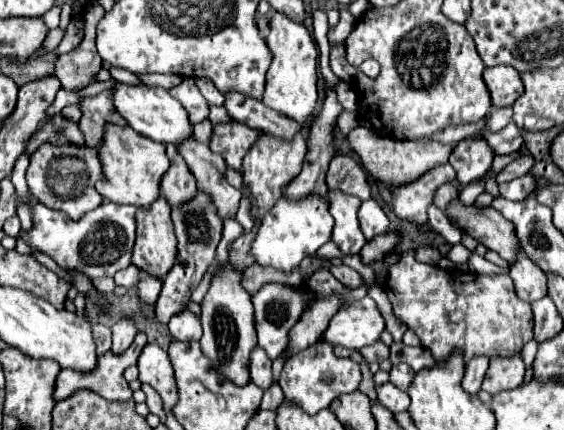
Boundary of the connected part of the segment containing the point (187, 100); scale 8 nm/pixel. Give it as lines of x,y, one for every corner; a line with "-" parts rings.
184,78
180,86
174,86
168,92
176,100
180,100
180,104
186,108
190,124
198,124
198,122
202,122
202,120
208,118
208,102
200,94
200,90
196,88
196,84
194,84
192,78

